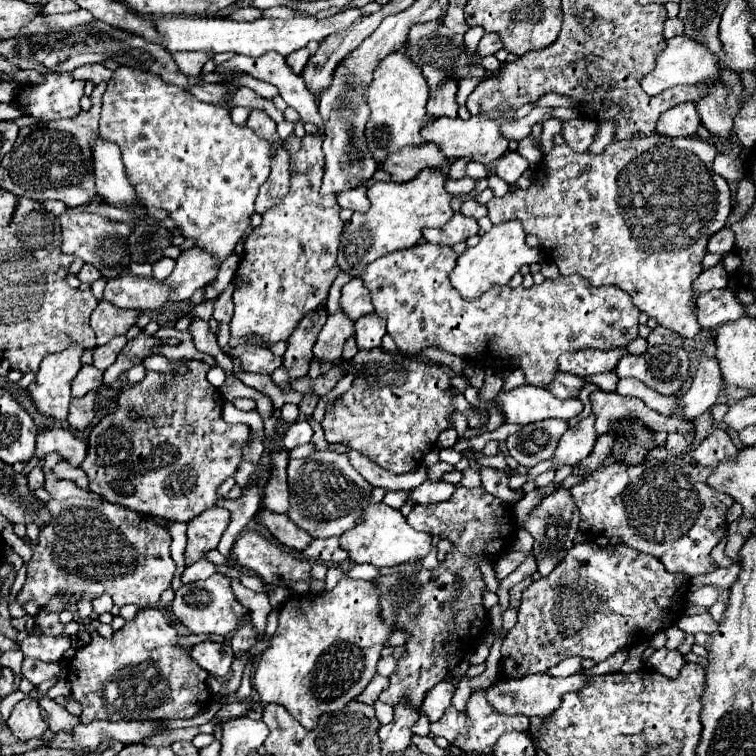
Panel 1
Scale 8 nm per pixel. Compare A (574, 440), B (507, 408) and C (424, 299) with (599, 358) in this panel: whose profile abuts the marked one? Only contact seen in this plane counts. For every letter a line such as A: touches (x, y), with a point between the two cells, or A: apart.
A: apart
B: apart
C: touches (586, 348)

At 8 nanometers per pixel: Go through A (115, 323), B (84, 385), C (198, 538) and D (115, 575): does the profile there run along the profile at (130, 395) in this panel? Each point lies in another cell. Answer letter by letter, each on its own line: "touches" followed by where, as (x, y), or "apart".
A: apart
B: apart
C: touches (200, 513)
D: touches (125, 507)

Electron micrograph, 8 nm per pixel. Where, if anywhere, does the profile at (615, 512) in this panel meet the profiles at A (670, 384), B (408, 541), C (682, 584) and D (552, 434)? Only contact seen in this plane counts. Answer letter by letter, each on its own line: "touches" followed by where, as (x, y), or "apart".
A: apart
B: apart
C: touches (658, 559)
D: apart

